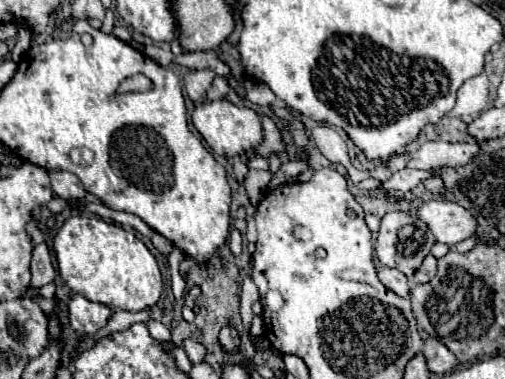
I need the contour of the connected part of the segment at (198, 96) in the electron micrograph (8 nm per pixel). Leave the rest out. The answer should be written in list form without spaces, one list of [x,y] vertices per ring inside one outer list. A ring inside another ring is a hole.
[[[196,69],[196,71],[188,71],[184,75],[184,87],[186,93],[192,101],[204,101],[208,87],[212,85],[212,79],[216,77],[216,73],[212,69]]]

